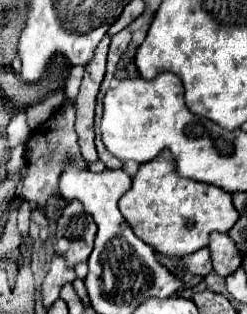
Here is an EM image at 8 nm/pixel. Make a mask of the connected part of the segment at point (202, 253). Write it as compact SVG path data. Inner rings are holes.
M203 247L203 249L199 249L199 251L195 251L195 253L187 255L187 257L183 257L183 265L185 265L193 275L201 275L201 277L209 275L211 269L213 269L207 247Z

